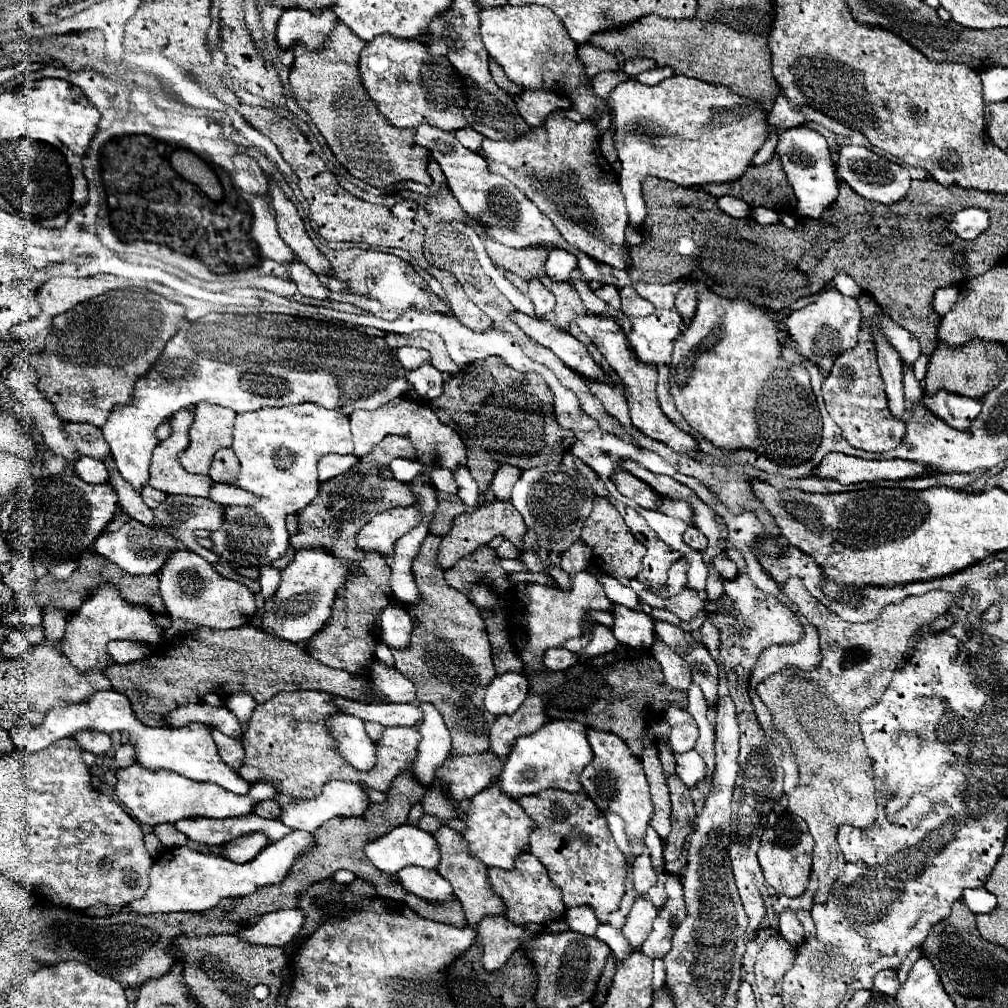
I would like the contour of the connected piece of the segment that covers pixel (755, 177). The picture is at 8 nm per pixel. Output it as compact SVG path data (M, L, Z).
M778 155L764 167L750 167L738 181L732 183L718 183L718 185L704 185L710 195L724 197L732 195L746 201L750 207L770 207L778 213L794 213L796 197L786 181L786 173Z

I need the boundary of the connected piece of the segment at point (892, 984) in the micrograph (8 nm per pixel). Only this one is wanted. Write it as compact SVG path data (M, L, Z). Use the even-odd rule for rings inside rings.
M886 969L886 971L880 971L876 977L874 977L874 991L880 991L884 995L896 995L900 983L898 983L898 977L896 977L896 971L894 969Z

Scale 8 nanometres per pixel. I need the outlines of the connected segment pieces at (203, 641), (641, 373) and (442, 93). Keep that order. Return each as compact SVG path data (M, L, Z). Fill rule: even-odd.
M242 625L228 631L202 629L194 633L190 641L186 639L182 647L170 645L170 649L160 649L150 659L128 665L112 665L106 673L112 687L128 695L136 717L150 727L164 727L168 715L176 707L200 703L206 693L218 693L222 699L226 699L244 691L250 693L256 703L266 703L280 691L300 689L328 691L364 703L370 699L364 697L364 689L368 689L366 677L354 677L342 669L326 667L320 661L308 657L300 645L278 641L254 625ZM136 687L142 687L144 693L136 693Z
M590 313L590 315L576 317L576 325L592 339L592 343L604 355L608 365L620 377L620 381L624 385L624 397L626 397L626 401L630 405L632 425L636 429L640 429L646 437L658 439L664 445L668 445L670 449L676 449L680 453L696 453L696 441L688 433L680 431L676 425L672 425L664 417L664 413L662 413L662 409L660 409L660 405L656 401L656 367L650 365L650 363L640 363L638 357L634 355L634 351L630 351L630 347L626 343L626 335L624 335L622 325L618 323L618 319L612 317L612 315L606 315L606 313L594 313L594 315Z
M390 35L376 37L374 41L368 41L366 47L360 51L360 79L368 93L368 97L376 103L378 111L386 117L386 121L394 127L416 127L420 123L430 123L442 131L456 131L466 127L462 109L464 109L464 93L462 93L462 81L454 67L450 67L450 61L446 57L434 57L430 55L424 45L416 39L396 39Z

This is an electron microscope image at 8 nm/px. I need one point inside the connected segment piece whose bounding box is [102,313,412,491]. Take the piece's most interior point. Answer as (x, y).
(244, 362)

